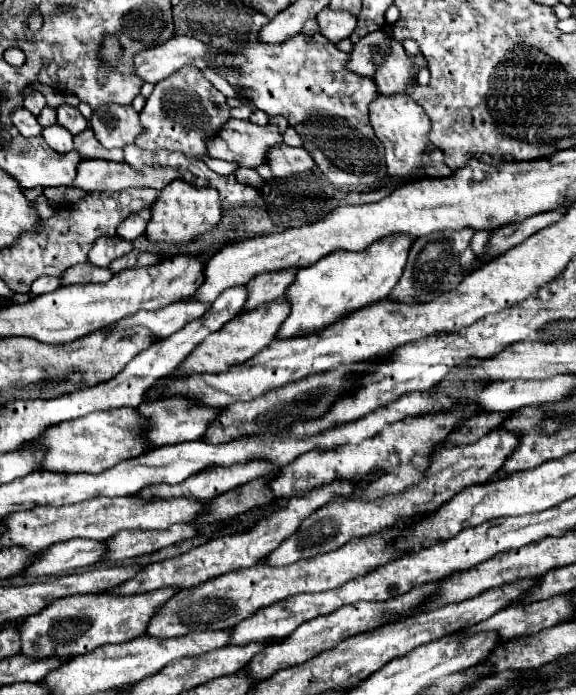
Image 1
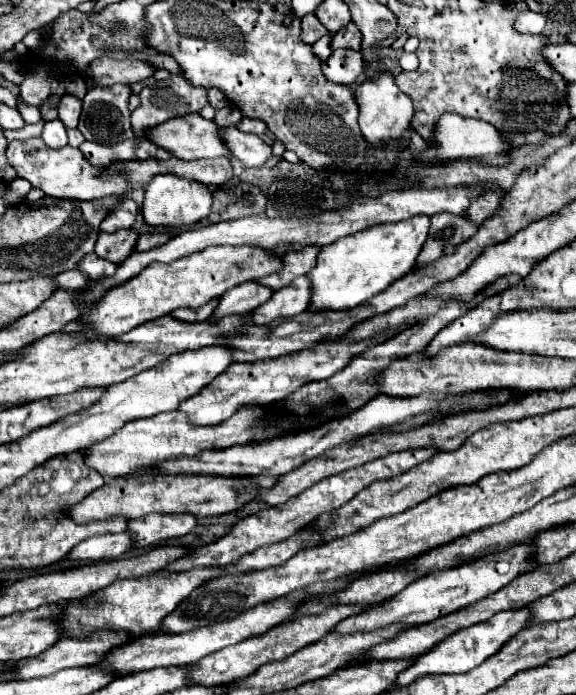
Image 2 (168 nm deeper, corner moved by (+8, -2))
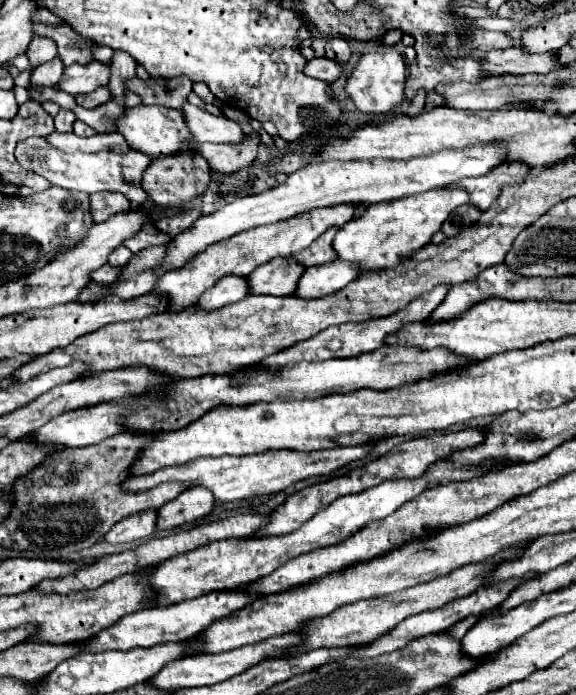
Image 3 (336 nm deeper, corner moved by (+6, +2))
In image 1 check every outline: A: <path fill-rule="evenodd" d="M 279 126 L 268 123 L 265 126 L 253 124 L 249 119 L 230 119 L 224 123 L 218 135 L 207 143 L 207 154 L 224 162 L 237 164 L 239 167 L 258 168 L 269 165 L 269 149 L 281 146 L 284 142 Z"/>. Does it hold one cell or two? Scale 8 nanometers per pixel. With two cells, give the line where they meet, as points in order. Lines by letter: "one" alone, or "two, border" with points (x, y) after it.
A: one

